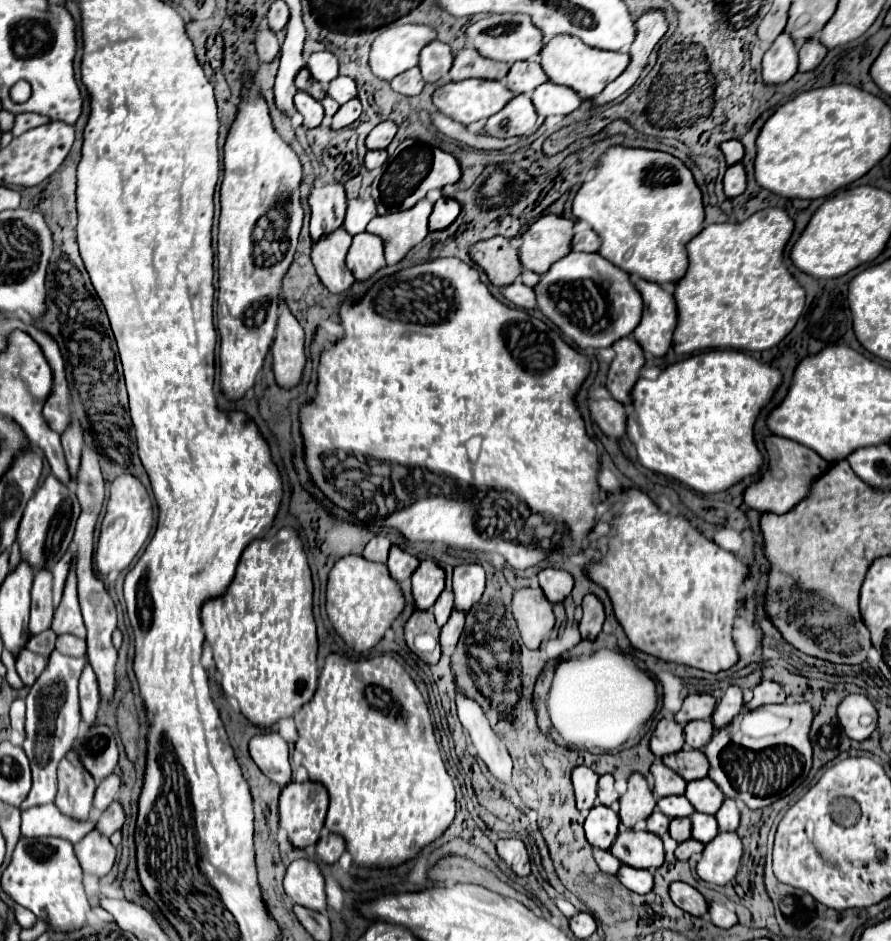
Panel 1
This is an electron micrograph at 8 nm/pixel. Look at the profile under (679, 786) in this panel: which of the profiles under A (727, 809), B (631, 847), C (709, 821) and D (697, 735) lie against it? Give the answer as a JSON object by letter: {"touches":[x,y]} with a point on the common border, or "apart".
{"A":"apart","B":"apart","C":"apart","D":"apart"}

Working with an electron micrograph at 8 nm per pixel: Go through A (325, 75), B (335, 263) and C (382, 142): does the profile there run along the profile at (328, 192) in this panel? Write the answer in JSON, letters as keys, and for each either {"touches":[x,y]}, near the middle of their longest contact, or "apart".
{"A":"apart","B":{"touches":[327,233]},"C":"apart"}

